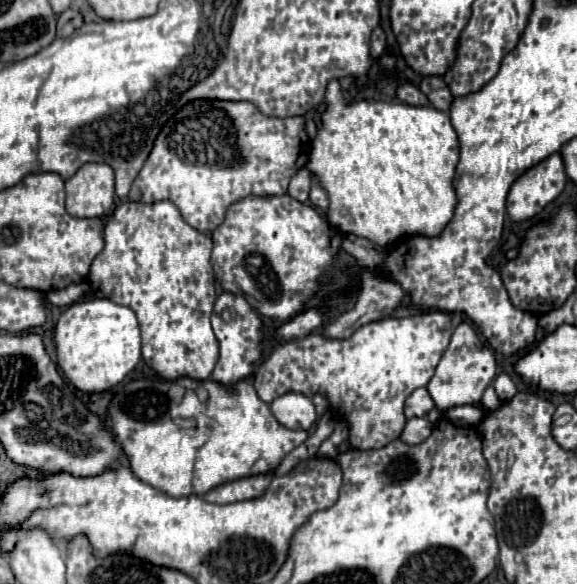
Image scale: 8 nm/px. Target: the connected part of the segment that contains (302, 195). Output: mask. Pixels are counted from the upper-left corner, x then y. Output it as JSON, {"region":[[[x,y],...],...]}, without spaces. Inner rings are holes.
{"region":[[[303,167],[297,171],[297,175],[289,183],[289,195],[295,197],[297,201],[305,203],[309,197],[309,169]]]}

